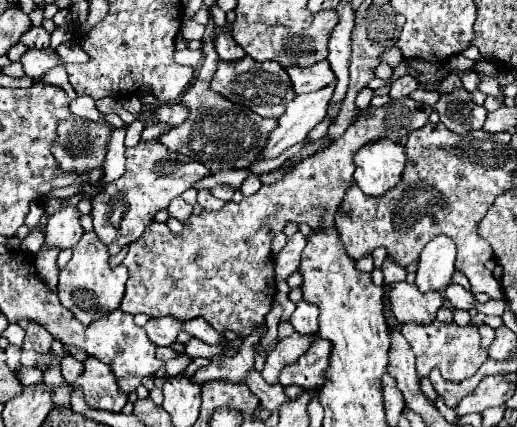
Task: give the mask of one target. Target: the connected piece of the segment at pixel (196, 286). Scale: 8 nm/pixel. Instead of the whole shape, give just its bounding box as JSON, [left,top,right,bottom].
[120,96,432,338]

